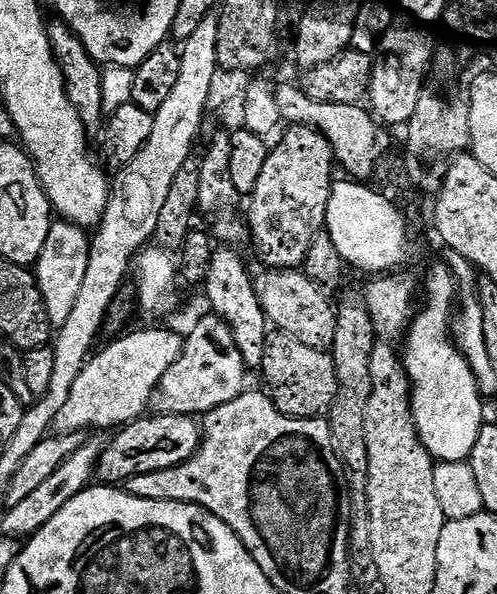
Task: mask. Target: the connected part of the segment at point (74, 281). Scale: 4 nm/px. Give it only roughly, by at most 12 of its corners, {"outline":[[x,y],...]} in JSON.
{"outline":[[62,218],[33,271],[52,325],[89,270],[92,237]]}

